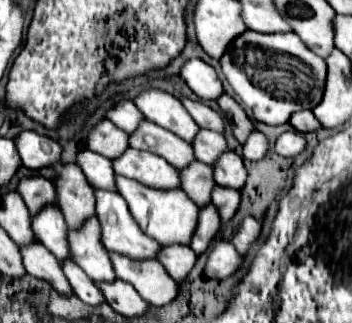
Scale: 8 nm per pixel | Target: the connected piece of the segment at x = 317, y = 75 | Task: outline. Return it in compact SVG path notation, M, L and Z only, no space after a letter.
M248 30L228 46L220 64L242 106L264 124L286 124L294 112L314 110L326 86L324 58L314 54L294 32L258 34Z

